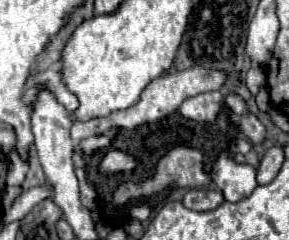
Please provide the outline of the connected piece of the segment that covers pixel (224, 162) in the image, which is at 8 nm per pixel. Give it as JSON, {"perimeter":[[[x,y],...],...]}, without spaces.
{"perimeter":[[[222,154],[214,168],[212,168],[212,180],[222,190],[224,198],[228,202],[240,202],[244,196],[250,196],[256,184],[256,170],[248,164],[236,164],[228,158],[228,154]]]}

